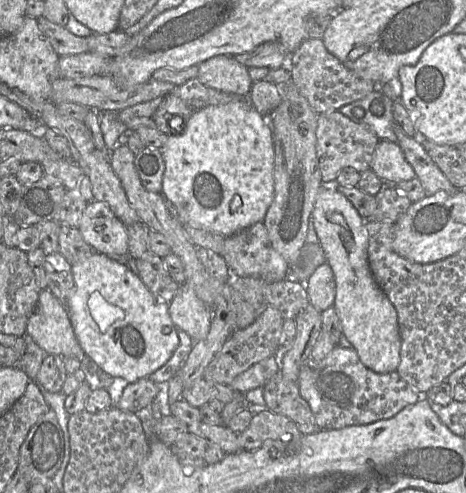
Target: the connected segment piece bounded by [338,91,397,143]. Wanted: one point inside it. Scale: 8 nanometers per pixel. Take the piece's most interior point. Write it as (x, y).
(383, 126)

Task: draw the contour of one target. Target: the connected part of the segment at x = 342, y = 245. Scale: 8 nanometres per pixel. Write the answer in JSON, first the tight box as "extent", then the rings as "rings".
{"extent":[312,185,401,374],"rings":[[[322,185],[316,197],[312,218],[326,261],[334,272],[336,297],[333,307],[339,316],[344,336],[354,346],[361,362],[370,370],[381,374],[397,370],[401,351],[398,313],[371,272],[366,220],[343,194]]]}

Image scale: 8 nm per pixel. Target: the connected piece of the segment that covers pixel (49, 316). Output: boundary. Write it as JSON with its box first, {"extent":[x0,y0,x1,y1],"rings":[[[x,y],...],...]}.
{"extent":[26,289,129,406],"rings":[[[41,289],[37,306],[28,319],[26,333],[28,333],[35,343],[37,343],[46,353],[70,356],[78,359],[81,362],[80,369],[82,369],[85,374],[90,372],[93,377],[97,377],[101,383],[101,388],[106,389],[110,394],[112,406],[118,404],[124,388],[129,382],[124,378],[112,377],[107,374],[83,351],[74,334],[67,311],[50,289]]]}

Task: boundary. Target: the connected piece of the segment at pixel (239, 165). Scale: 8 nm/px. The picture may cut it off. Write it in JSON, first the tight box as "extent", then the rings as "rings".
{"extent":[159,99,275,236],"rings":[[[249,99],[200,109],[188,119],[180,134],[168,135],[166,144],[159,150],[165,162],[162,195],[175,205],[183,222],[229,236],[264,221],[275,191],[273,131]]]}

